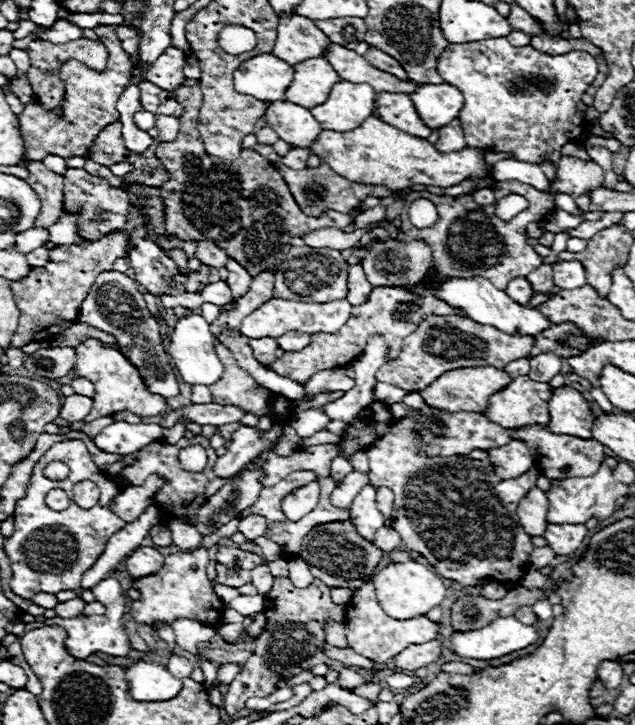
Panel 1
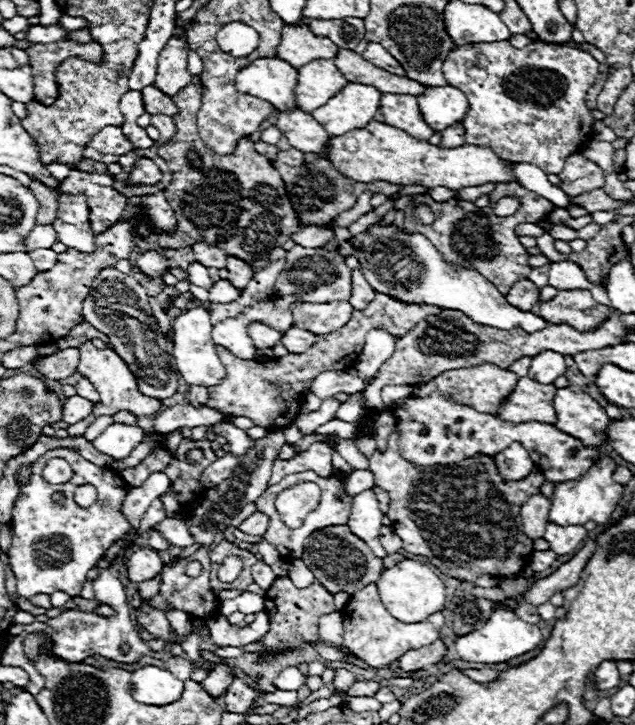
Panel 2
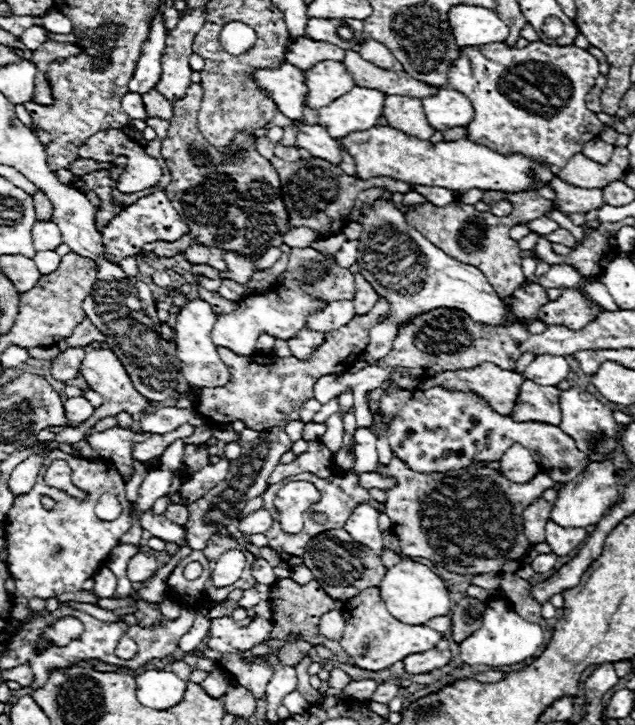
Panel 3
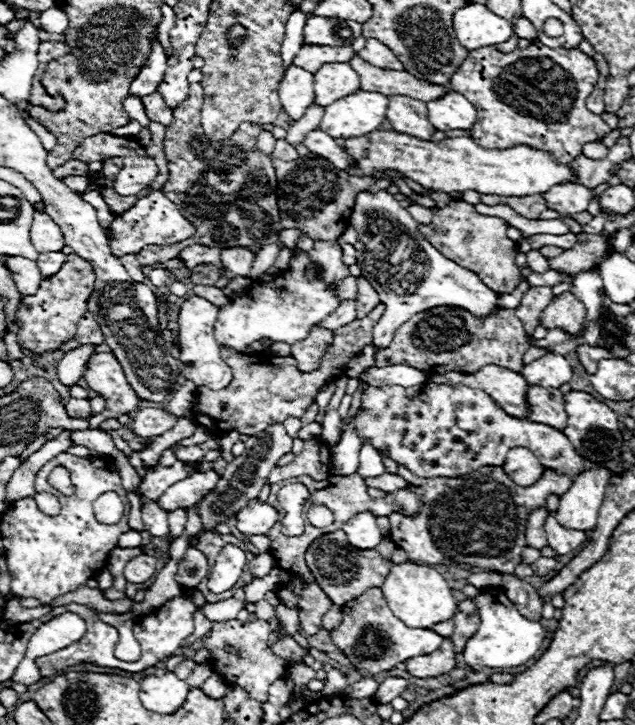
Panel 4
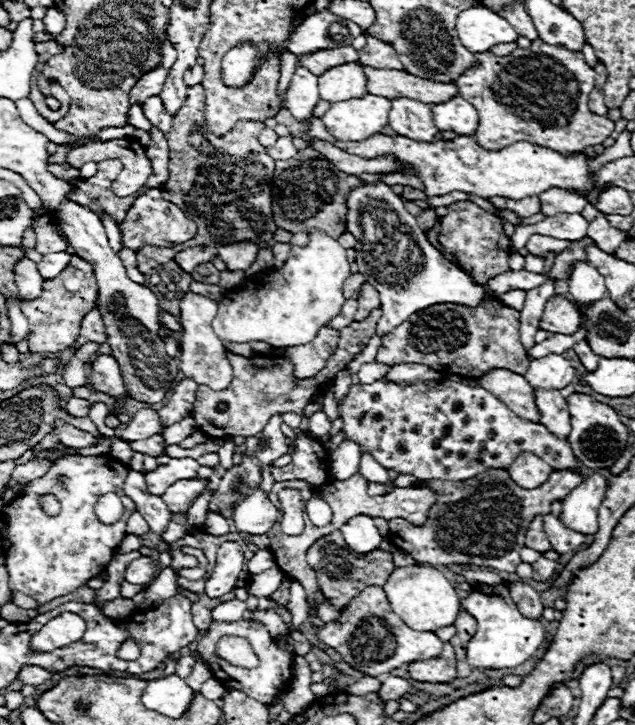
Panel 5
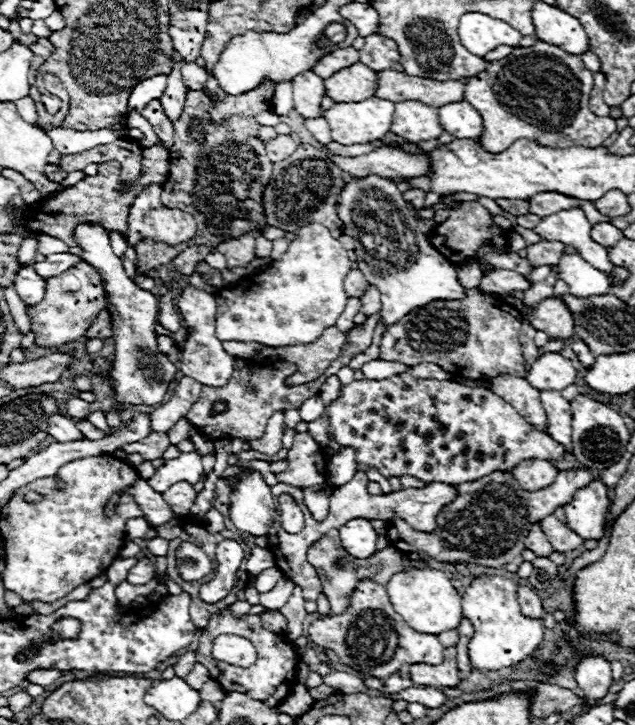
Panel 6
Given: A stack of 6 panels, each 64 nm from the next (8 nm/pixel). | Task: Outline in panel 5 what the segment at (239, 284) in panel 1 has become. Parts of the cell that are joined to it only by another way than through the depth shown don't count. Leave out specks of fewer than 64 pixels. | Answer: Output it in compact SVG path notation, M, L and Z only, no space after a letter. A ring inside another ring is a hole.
M230 244L230 246L218 248L218 256L224 260L230 272L234 270L246 272L250 264L256 260L256 254L258 254L256 244Z

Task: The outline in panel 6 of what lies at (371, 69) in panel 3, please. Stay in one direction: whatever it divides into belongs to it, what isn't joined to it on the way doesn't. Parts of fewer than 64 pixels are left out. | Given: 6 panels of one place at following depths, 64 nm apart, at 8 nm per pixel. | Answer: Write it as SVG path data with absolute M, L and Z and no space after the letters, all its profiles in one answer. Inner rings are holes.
M396 70L376 72L376 78L378 78L376 96L392 100L392 102L418 100L428 106L440 106L440 104L450 104L452 100L464 98L462 80L438 82L438 80L430 80L430 78L408 76L404 72L396 72Z

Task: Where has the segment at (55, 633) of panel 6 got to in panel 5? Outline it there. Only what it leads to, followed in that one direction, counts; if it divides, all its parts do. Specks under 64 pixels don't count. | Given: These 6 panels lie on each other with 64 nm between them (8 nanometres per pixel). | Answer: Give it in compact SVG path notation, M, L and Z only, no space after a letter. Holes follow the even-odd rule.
M64 612L44 624L30 640L34 652L50 652L54 648L62 648L70 642L76 642L84 636L86 624L78 614Z

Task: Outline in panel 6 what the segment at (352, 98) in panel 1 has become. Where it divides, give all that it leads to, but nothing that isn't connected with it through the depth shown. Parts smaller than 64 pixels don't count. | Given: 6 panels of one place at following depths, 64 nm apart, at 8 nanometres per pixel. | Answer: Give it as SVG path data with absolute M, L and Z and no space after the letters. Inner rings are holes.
M366 98L362 102L338 102L324 112L330 134L340 144L366 144L382 140L392 124L394 102Z

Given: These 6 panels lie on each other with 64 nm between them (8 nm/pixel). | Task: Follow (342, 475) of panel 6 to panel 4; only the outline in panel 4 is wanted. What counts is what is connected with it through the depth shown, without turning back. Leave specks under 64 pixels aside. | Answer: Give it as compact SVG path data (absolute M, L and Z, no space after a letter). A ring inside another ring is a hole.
M348 420L340 444L330 450L332 452L332 474L336 476L354 474L358 468L358 450L360 450L360 438L354 430L354 424Z

